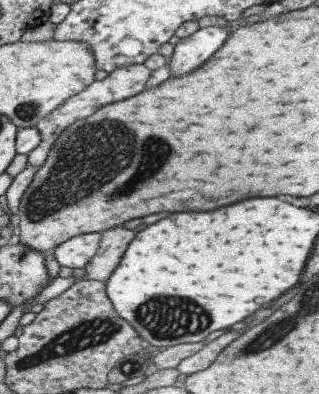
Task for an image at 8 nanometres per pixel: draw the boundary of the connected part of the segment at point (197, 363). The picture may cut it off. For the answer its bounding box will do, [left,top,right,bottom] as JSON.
[176,331,236,376]

